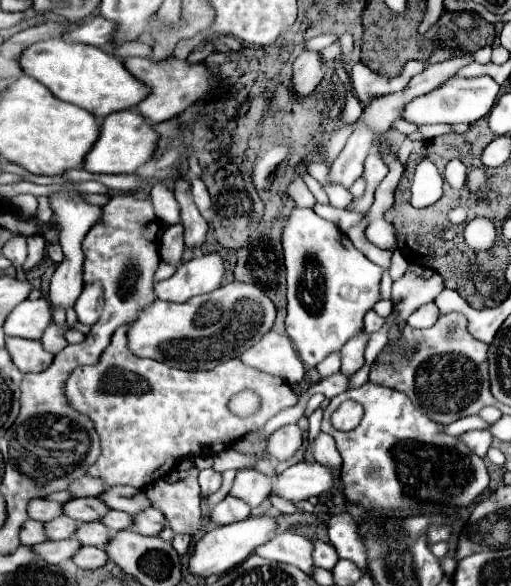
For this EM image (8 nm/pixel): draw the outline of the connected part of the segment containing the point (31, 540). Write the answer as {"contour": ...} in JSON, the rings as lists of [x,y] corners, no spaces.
{"contour":[[[39,521],[23,523],[21,533],[19,533],[19,541],[21,541],[21,545],[35,545],[35,543],[47,541],[47,537],[43,533],[43,523],[39,523]]]}

